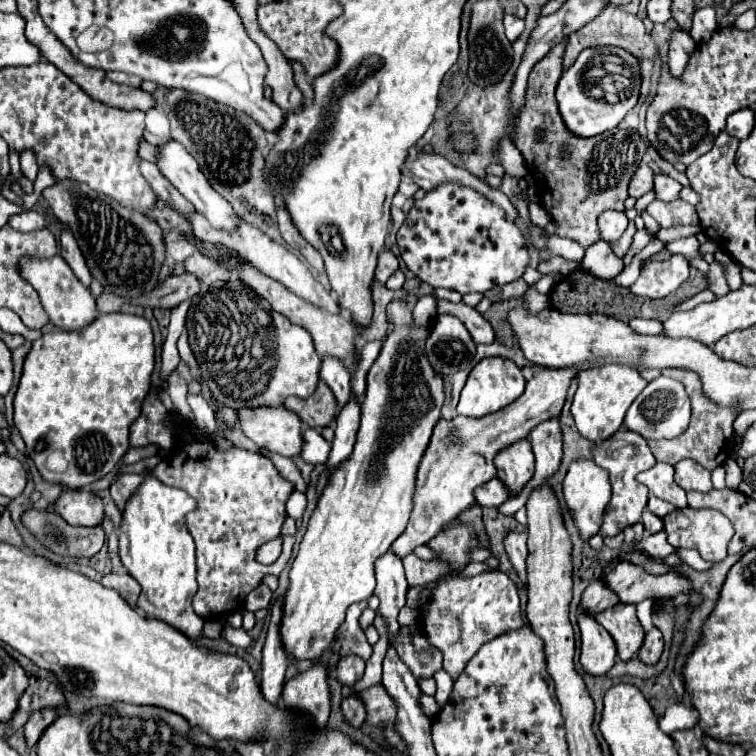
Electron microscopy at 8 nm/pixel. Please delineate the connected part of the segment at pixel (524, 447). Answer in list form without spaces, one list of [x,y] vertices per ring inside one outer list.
[[[520,439],[518,443],[502,449],[494,457],[494,465],[498,469],[498,479],[506,483],[512,493],[518,493],[526,485],[526,479],[534,475],[534,455],[530,443]]]

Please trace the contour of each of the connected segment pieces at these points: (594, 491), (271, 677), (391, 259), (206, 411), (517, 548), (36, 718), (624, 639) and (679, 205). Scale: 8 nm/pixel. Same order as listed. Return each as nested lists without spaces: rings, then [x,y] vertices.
[[[576,461],[576,463],[570,465],[570,469],[564,477],[564,483],[562,483],[564,501],[566,501],[566,507],[572,513],[574,527],[578,529],[580,539],[584,539],[584,541],[588,541],[592,535],[596,535],[600,531],[604,509],[606,509],[606,505],[610,501],[610,495],[612,495],[606,475],[608,473],[592,461]]]
[[[278,597],[270,607],[270,625],[268,625],[268,637],[262,651],[262,675],[260,675],[260,687],[264,697],[270,703],[278,703],[278,697],[282,693],[284,685],[284,673],[288,667],[286,651],[282,651],[282,639],[278,639],[278,623],[282,623],[282,599]]]
[[[390,251],[380,253],[380,257],[378,257],[378,267],[376,267],[376,279],[378,279],[380,283],[386,283],[386,279],[388,279],[396,269],[398,269],[398,259],[396,259],[396,255],[390,253]]]
[[[188,395],[188,403],[192,407],[192,413],[196,417],[196,423],[200,429],[204,429],[208,435],[214,433],[216,429],[216,419],[212,409],[208,407],[208,403],[202,399],[202,395]]]
[[[510,533],[504,539],[504,547],[506,553],[518,573],[518,577],[522,579],[522,583],[526,585],[526,557],[528,557],[528,549],[526,549],[526,535],[524,533]]]
[[[42,709],[30,715],[28,723],[24,725],[24,737],[26,737],[26,745],[34,747],[38,743],[38,739],[42,737],[42,733],[46,731],[46,727],[56,719],[56,711],[54,709]]]
[[[618,603],[598,613],[596,619],[614,637],[618,647],[618,657],[622,661],[632,659],[644,641],[644,629],[636,617],[636,605]]]
[[[656,199],[646,207],[646,213],[650,213],[662,227],[698,223],[696,209],[682,199],[676,199],[674,203],[662,203],[660,199]]]

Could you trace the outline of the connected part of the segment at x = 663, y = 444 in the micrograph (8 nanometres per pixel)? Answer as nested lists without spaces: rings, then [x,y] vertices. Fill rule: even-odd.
[[[664,369],[662,375],[666,375],[670,379],[678,379],[686,387],[686,393],[688,393],[690,403],[692,403],[692,419],[690,419],[688,429],[682,435],[674,437],[674,439],[664,439],[664,441],[648,441],[652,455],[656,457],[656,461],[664,461],[670,465],[678,463],[680,459],[694,459],[696,463],[700,463],[702,467],[706,467],[710,471],[716,469],[732,453],[732,447],[734,447],[732,423],[736,419],[736,413],[732,409],[722,409],[722,407],[714,405],[710,399],[706,399],[702,395],[702,383],[700,383],[696,373],[682,371],[682,369]]]

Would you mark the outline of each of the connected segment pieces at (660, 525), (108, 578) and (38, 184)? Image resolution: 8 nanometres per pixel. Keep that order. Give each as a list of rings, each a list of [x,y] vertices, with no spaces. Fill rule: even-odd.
[[[646,509],[644,515],[642,515],[642,523],[644,523],[644,529],[646,529],[648,533],[658,533],[658,531],[664,529],[664,521],[662,521],[660,517],[656,517],[654,513],[650,513],[648,509]]]
[[[110,573],[110,575],[104,575],[100,583],[104,587],[116,589],[130,603],[130,607],[136,609],[136,601],[138,601],[138,595],[140,595],[140,585],[128,573]]]
[[[40,167],[40,173],[38,173],[38,177],[36,177],[36,181],[34,181],[34,193],[30,195],[30,201],[38,201],[40,199],[40,193],[42,193],[42,189],[46,189],[46,187],[50,187],[52,185],[52,175],[48,173],[48,169],[44,169],[44,167]]]

